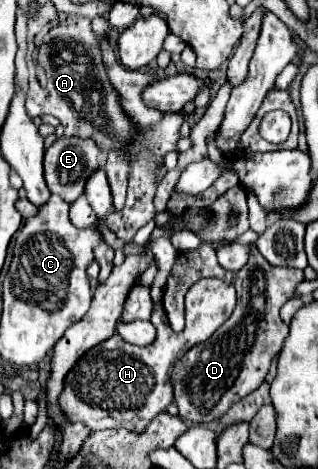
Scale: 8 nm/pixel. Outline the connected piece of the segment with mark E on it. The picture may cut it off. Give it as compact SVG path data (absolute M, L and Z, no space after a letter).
M58 138L44 156L44 180L52 194L58 194L64 202L72 204L78 196L82 196L82 186L86 184L86 174L98 168L98 158L102 150L96 148L94 142L86 142L82 138Z

